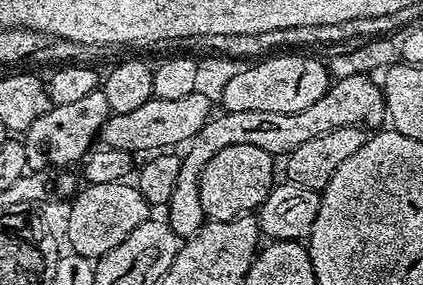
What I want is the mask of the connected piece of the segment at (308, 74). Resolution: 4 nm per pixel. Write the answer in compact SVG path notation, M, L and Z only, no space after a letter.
M281 52L276 56L266 57L256 64L249 64L246 70L241 70L238 74L233 74L225 82L225 87L221 90L222 107L231 112L299 112L303 108L308 108L328 92L331 85L329 70L317 58L308 58L305 52Z

